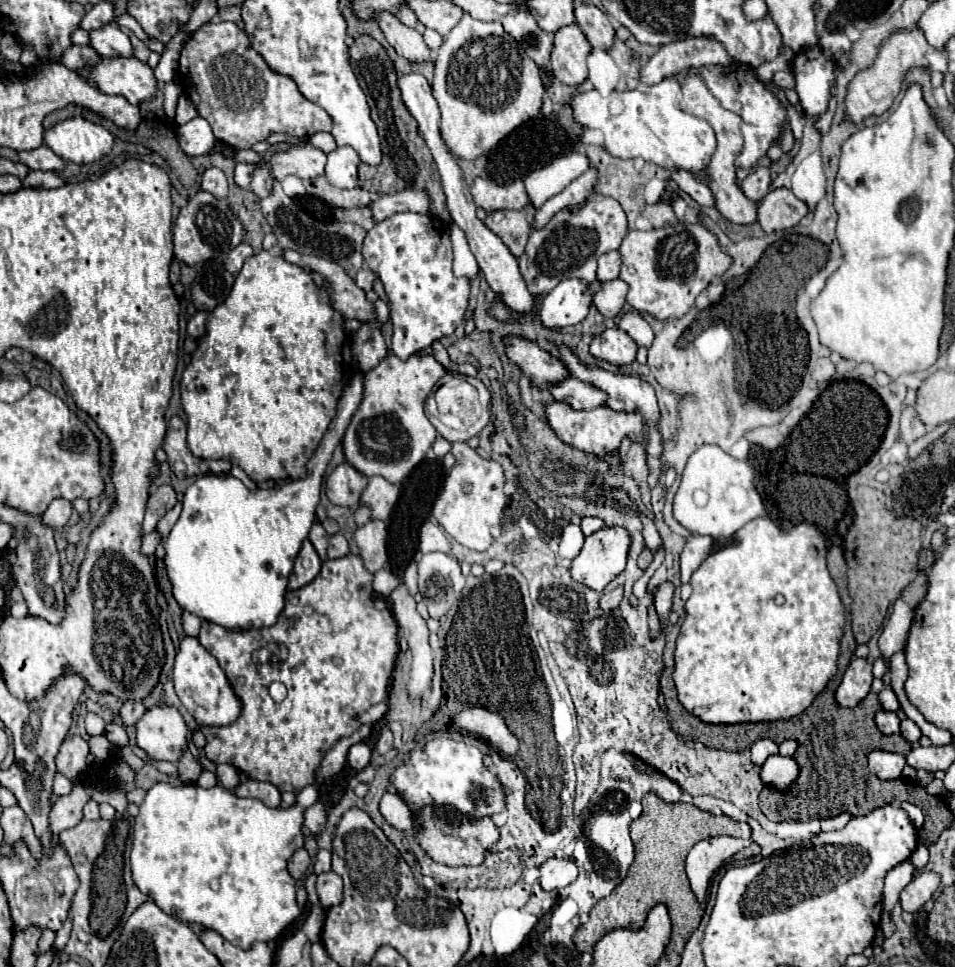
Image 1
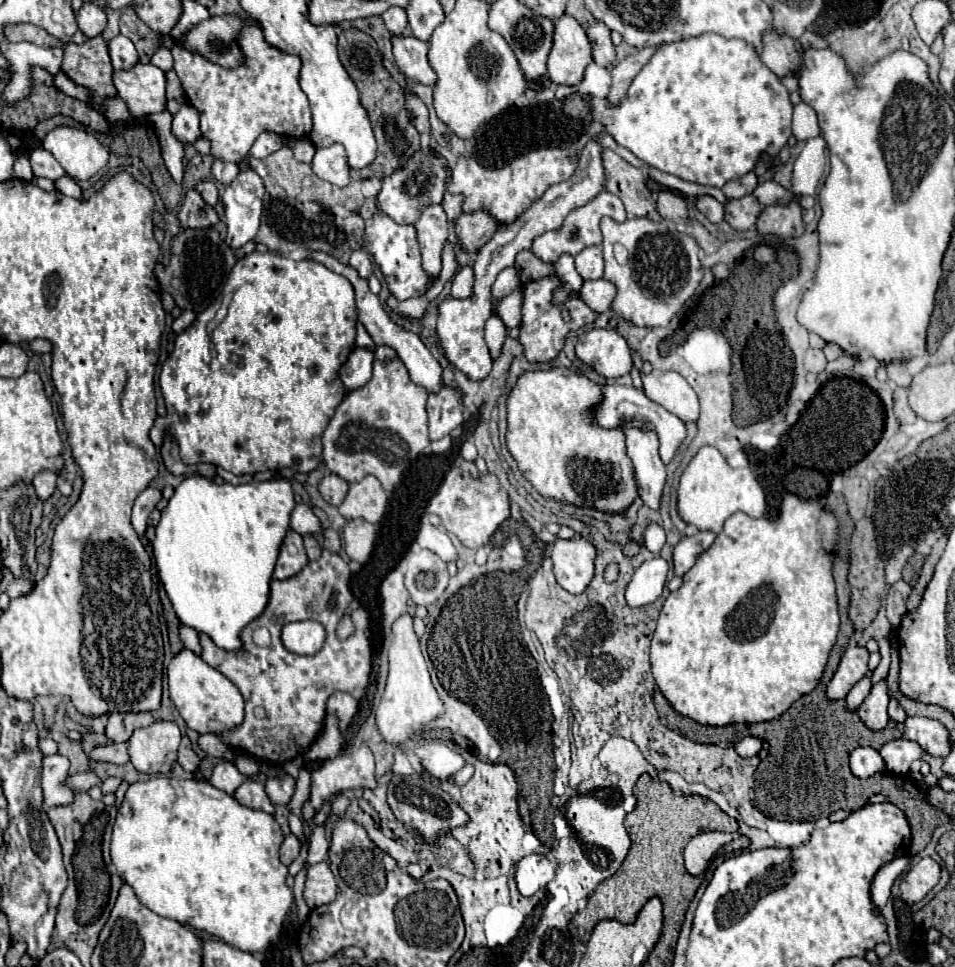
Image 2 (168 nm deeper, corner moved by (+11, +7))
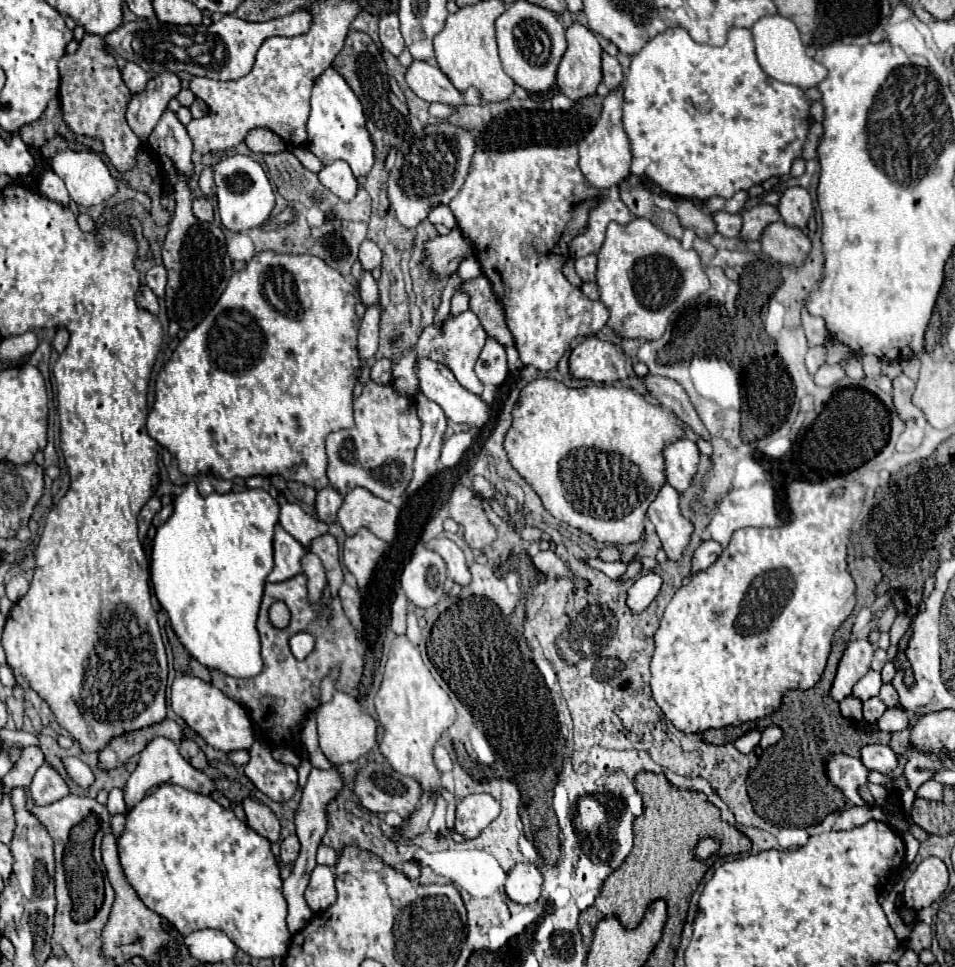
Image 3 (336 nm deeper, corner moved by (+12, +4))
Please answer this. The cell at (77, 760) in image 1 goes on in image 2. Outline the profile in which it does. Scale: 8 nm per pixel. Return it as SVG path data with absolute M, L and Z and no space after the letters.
M51 754L43 758L43 794L45 806L63 806L75 800L73 792L63 786L63 778L69 772L69 760L61 754Z

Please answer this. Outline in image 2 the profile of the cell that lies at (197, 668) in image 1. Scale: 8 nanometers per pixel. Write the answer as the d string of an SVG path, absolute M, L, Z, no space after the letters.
M183 648L167 666L167 684L169 684L171 702L175 704L181 718L191 730L199 734L205 734L205 732L221 734L223 730L235 728L243 722L241 692L227 676L211 668L199 654Z

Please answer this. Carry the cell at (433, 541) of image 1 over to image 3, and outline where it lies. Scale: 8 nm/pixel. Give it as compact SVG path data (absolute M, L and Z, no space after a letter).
M440 537L440 539L430 541L428 545L446 561L446 565L448 565L448 575L450 575L450 579L452 579L454 583L466 587L466 585L472 581L472 575L470 575L470 571L468 571L466 559L464 559L464 553L462 553L462 549L460 549L454 541Z

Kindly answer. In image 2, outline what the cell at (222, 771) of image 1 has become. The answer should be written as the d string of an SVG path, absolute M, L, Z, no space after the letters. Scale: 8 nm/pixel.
M223 760L223 762L215 764L213 776L209 778L209 782L211 782L215 788L219 788L219 790L223 790L223 792L227 792L227 794L233 794L235 788L237 788L243 780L249 780L249 778L243 776L243 774L239 774L239 770L235 768L235 764L229 762L229 760Z

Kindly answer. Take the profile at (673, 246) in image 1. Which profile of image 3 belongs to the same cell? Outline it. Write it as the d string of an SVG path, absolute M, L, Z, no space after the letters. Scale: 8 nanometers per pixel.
M636 217L628 225L610 223L606 241L602 249L598 251L598 289L600 289L600 301L608 307L610 319L608 327L624 339L644 339L644 341L656 341L664 335L670 313L682 307L688 299L694 299L708 291L710 283L702 269L700 257L694 249L682 249L680 241L674 237L668 237L662 229L652 225L648 219Z

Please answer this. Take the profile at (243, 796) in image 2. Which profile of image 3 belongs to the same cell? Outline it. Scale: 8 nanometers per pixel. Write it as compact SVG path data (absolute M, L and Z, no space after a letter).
M246 799L244 811L248 817L248 825L254 831L258 831L258 835L266 837L270 843L276 843L280 839L280 821L266 805L262 805L254 799Z

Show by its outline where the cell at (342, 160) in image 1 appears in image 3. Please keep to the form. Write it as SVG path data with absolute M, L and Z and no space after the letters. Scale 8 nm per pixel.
M334 161L332 165L324 165L318 177L320 183L328 187L334 195L338 195L342 201L350 201L358 193L358 179L354 177L346 161Z

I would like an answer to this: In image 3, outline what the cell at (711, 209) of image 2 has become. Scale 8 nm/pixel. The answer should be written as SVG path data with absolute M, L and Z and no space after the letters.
M714 213L712 215L718 227L718 233L724 237L738 237L742 229L742 217L740 215L730 215L730 213Z

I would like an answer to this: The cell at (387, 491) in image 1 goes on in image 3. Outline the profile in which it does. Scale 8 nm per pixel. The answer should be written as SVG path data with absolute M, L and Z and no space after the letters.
M356 487L346 497L338 511L338 523L346 535L354 535L366 527L380 539L392 543L396 539L396 521L400 509L396 503L384 501L370 491Z

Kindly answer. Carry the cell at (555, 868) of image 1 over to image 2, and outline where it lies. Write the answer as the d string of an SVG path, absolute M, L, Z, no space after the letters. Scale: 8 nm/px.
M529 854L517 862L517 888L523 896L533 896L539 888L547 886L555 878L555 864L543 854Z

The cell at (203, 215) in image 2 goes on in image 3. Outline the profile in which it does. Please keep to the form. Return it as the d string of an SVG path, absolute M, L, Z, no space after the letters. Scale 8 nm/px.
M170 109L164 111L162 119L154 127L150 139L150 147L154 147L160 155L168 155L178 171L182 171L186 177L192 177L192 141L188 137L186 127L178 121L176 113Z

